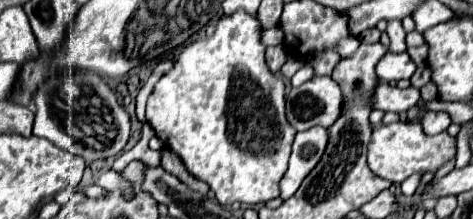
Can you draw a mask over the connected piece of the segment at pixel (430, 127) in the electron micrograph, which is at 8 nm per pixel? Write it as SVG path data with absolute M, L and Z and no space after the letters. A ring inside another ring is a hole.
M426 111L422 117L422 127L428 135L436 135L440 131L446 131L450 123L452 123L452 119L444 111Z

